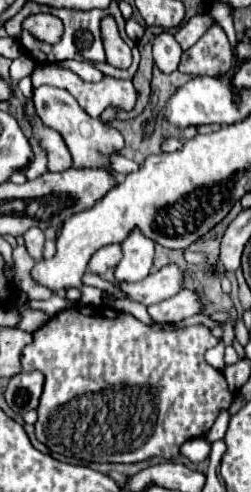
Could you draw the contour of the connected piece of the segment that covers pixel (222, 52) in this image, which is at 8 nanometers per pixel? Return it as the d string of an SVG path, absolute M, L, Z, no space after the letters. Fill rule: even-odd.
M210 26L208 32L182 54L178 70L190 76L210 76L230 70L232 46L220 26Z

